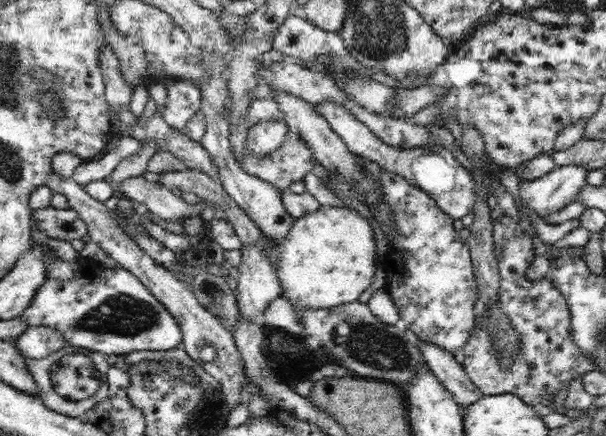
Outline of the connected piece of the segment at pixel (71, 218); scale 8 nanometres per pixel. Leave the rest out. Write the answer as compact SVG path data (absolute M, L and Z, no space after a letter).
M50 206L32 211L31 227L33 226L46 233L48 238L67 242L82 240L83 236L89 233L87 223L70 207L56 209Z

